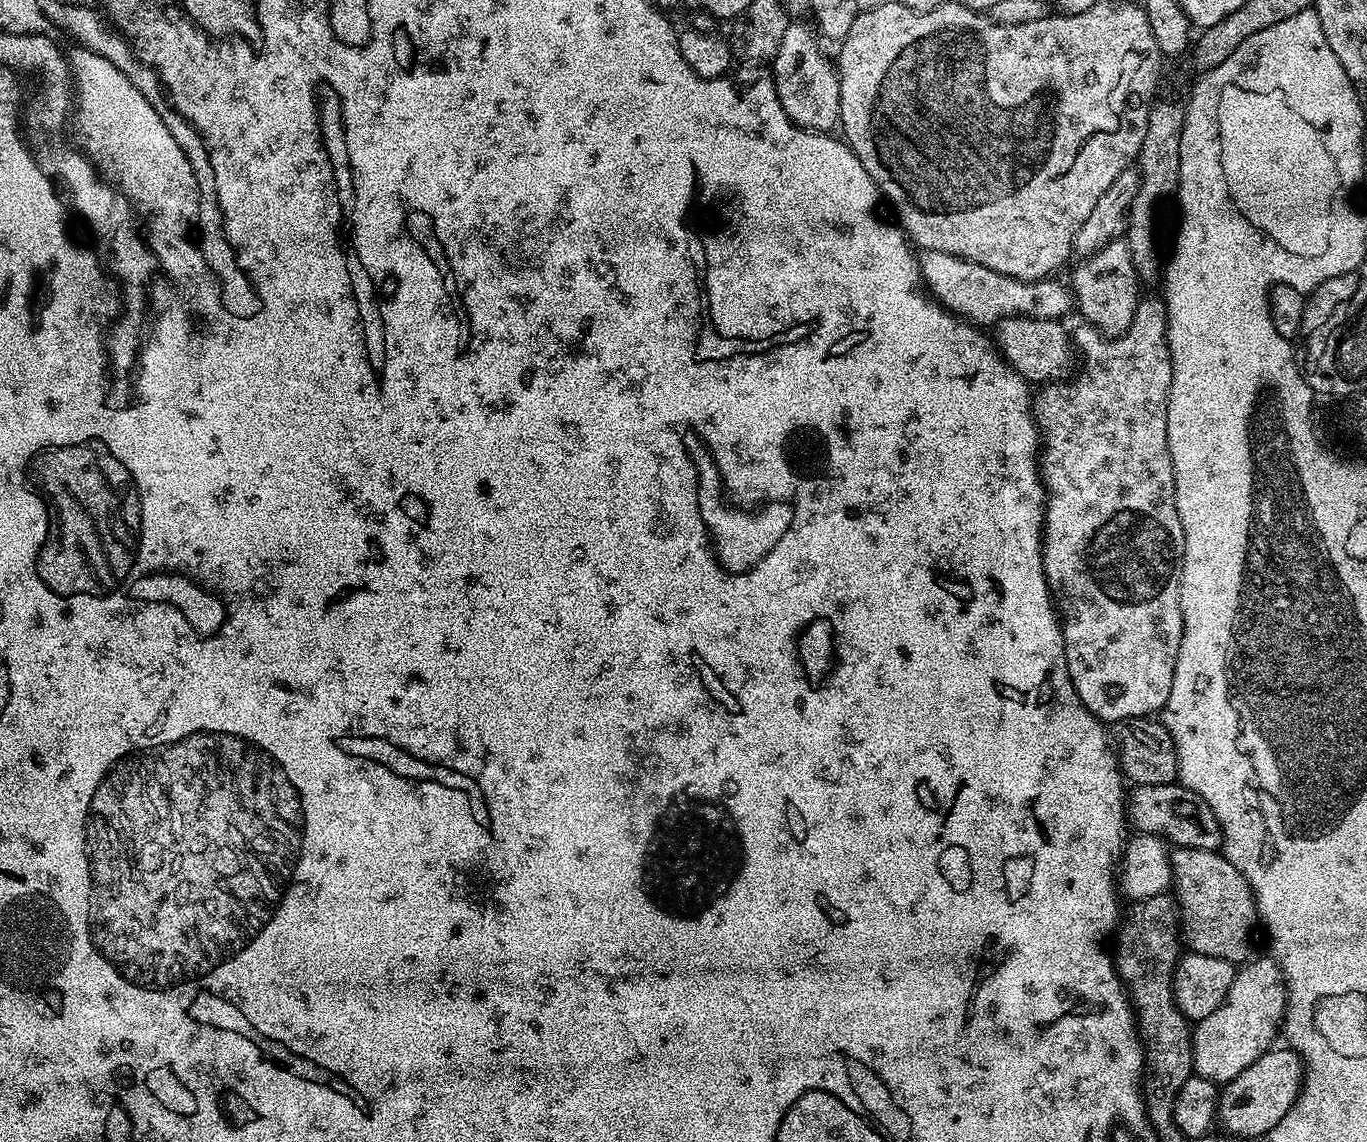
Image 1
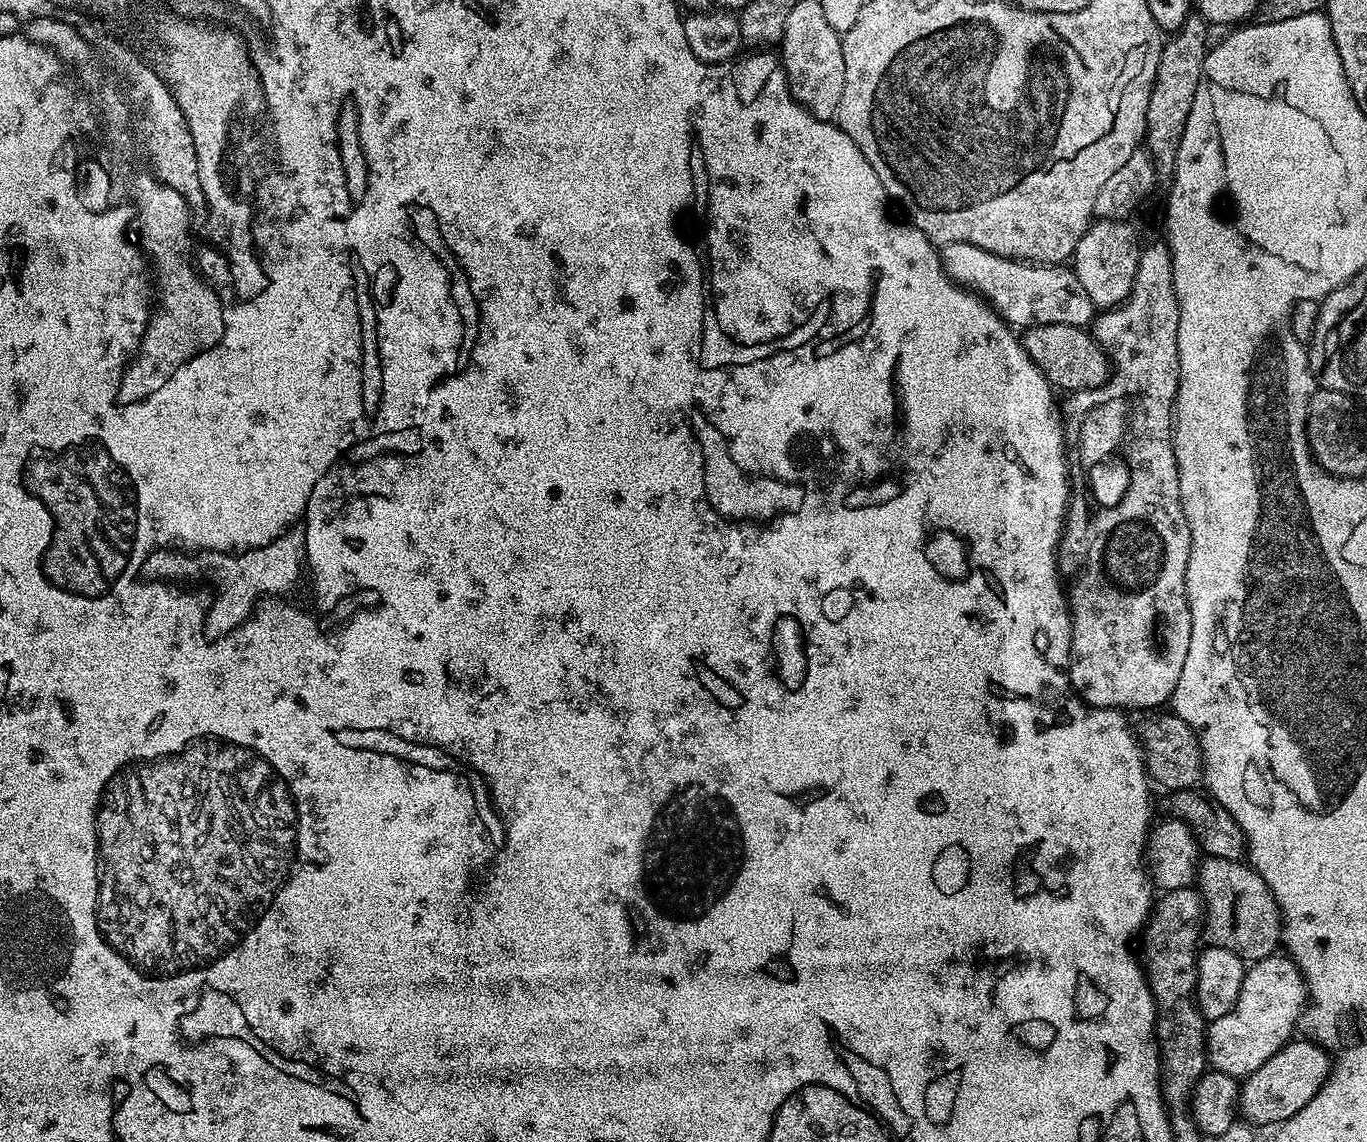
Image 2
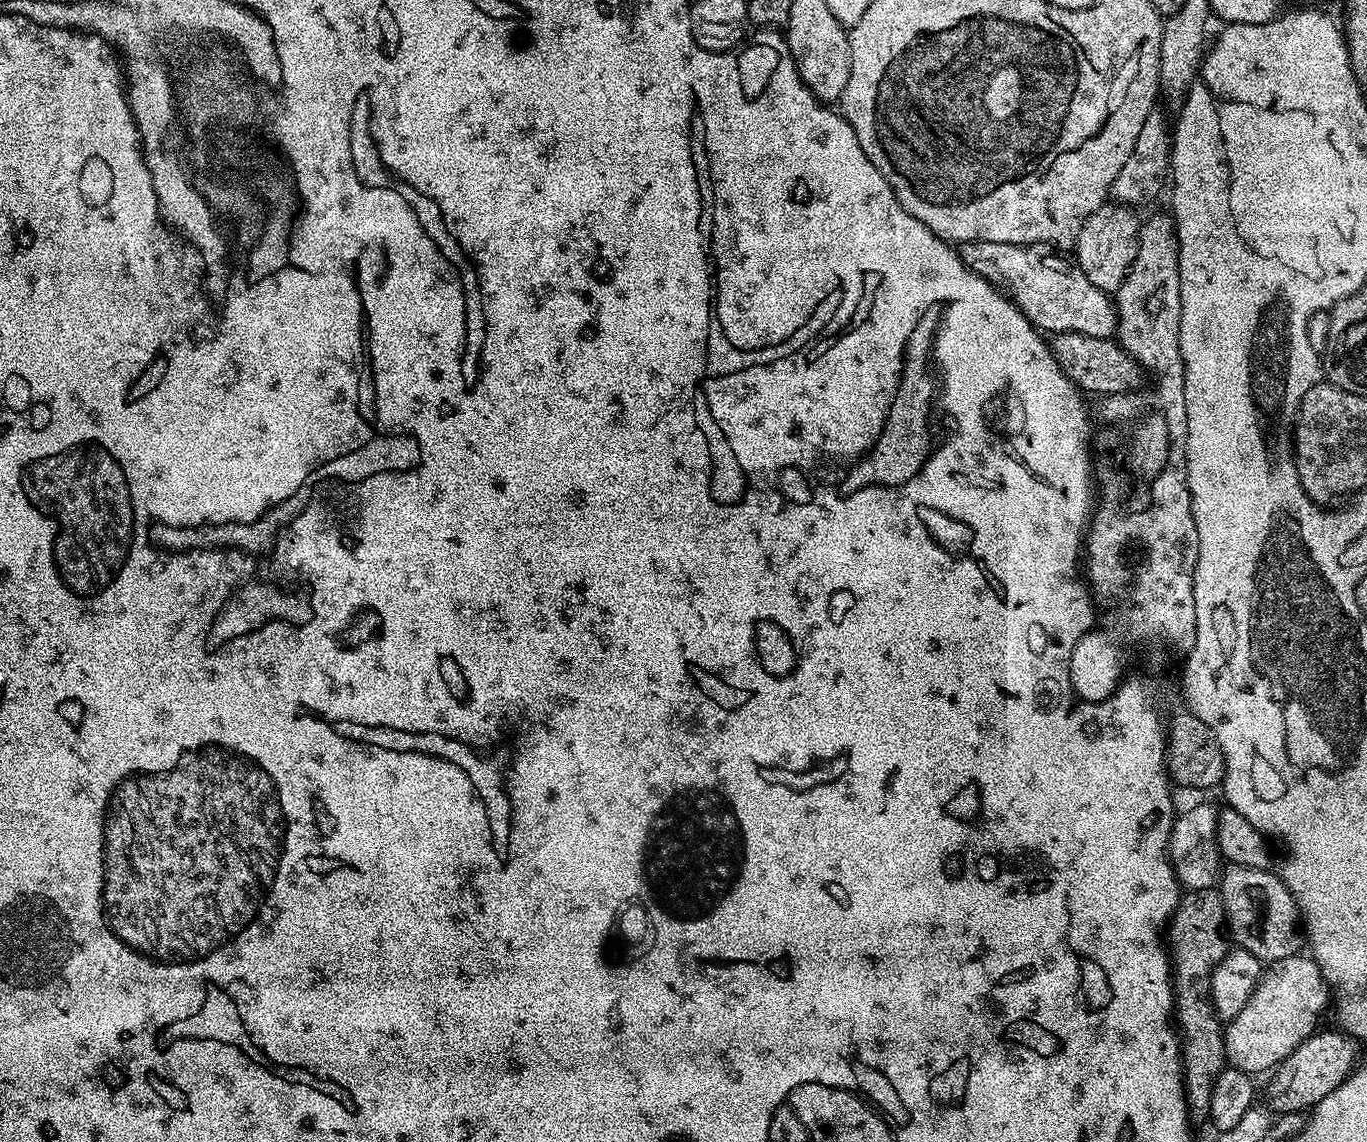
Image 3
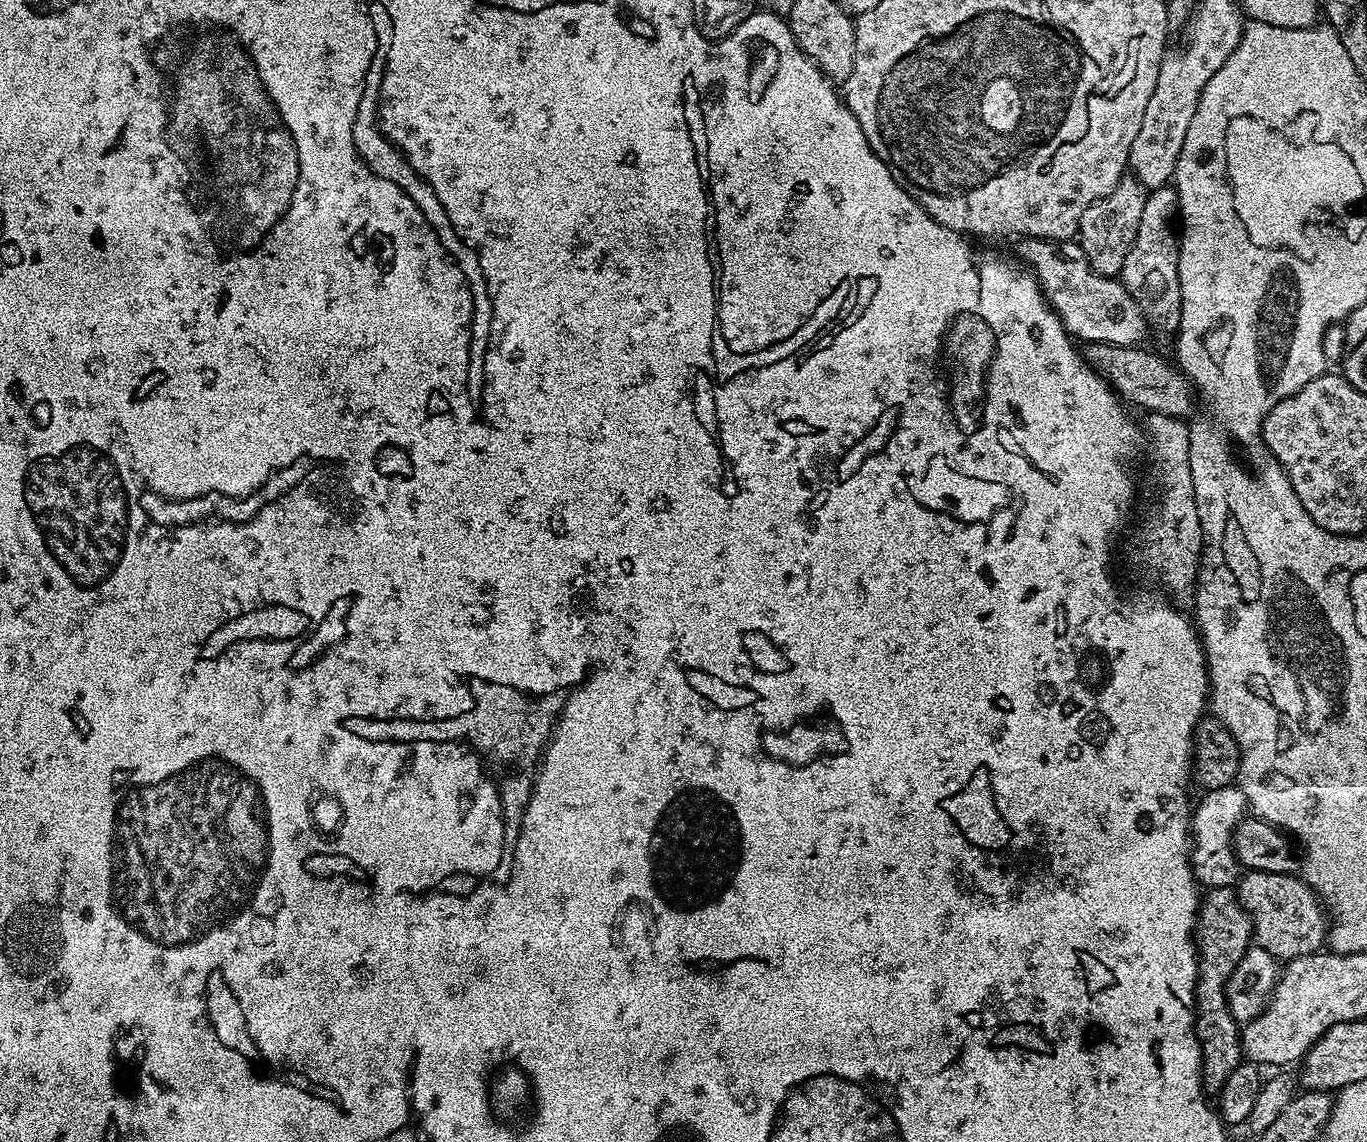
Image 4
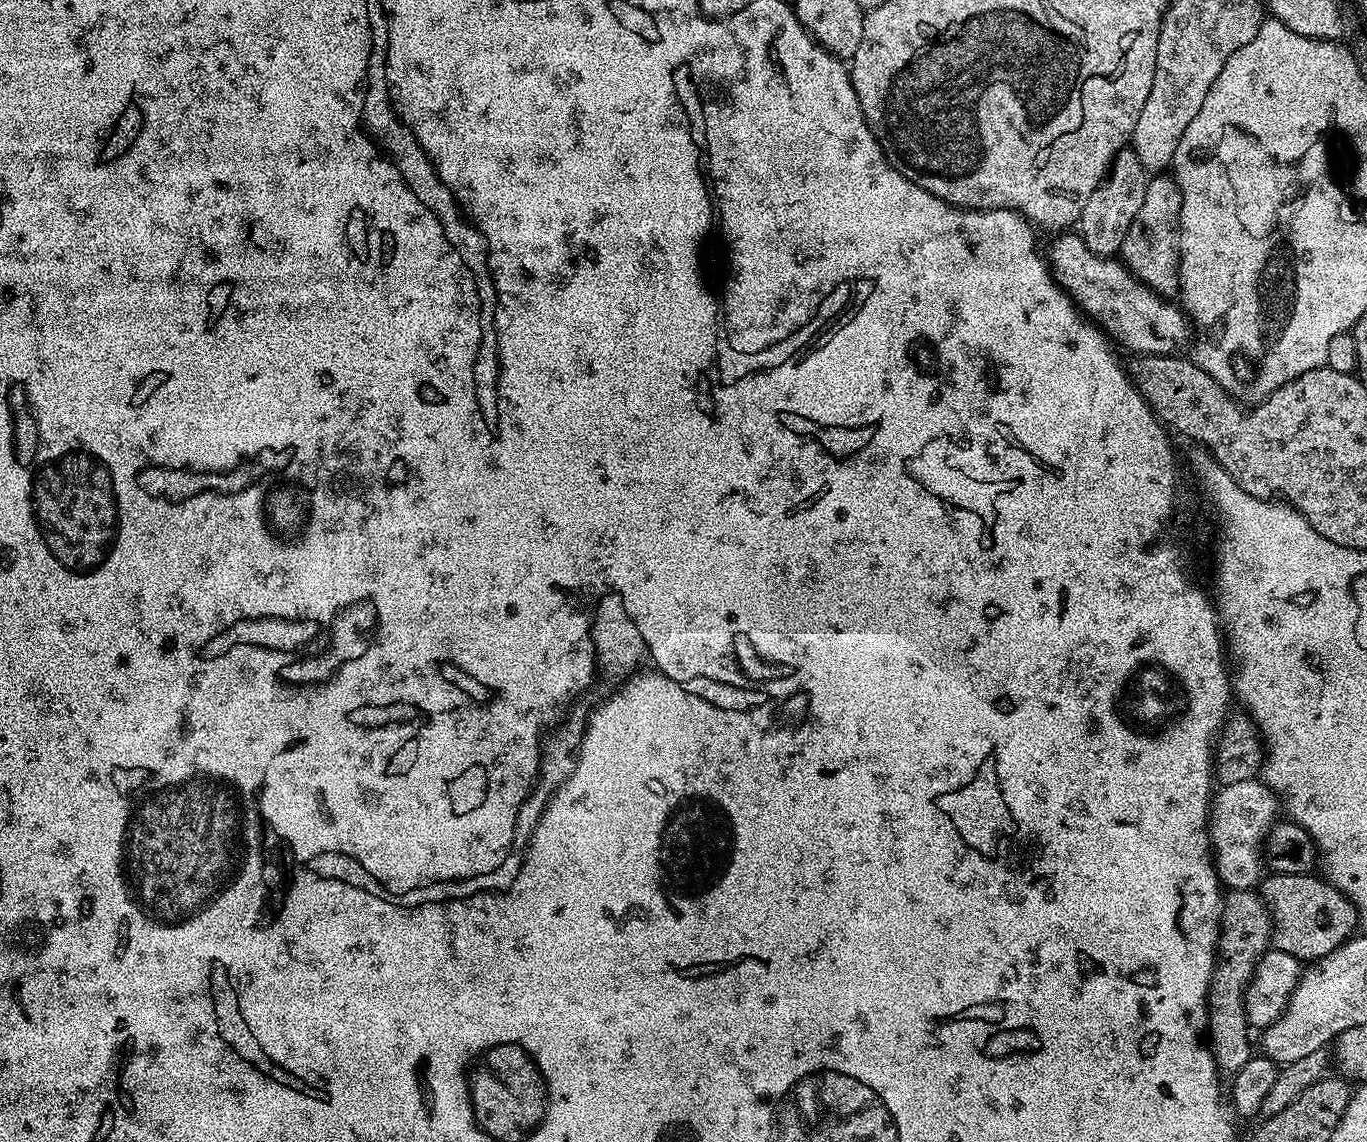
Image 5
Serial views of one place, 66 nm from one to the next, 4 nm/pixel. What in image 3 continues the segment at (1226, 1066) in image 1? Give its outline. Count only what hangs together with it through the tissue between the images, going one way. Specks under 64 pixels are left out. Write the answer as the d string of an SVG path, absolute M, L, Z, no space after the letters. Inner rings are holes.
M1297 954L1276 960L1263 969L1254 994L1224 1028L1224 1059L1249 1074L1271 1073L1306 1038L1317 1031L1320 1015L1330 1004L1330 989L1311 955Z

